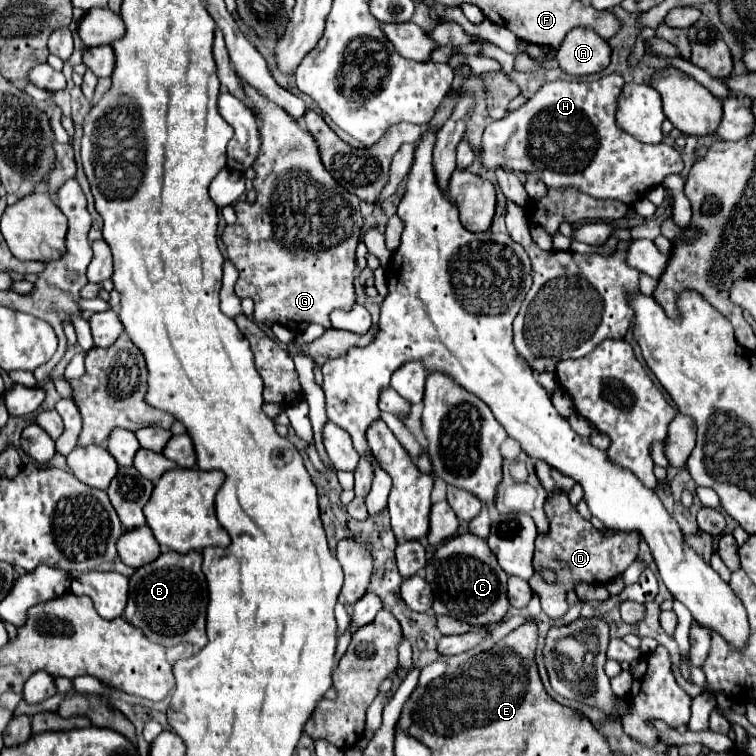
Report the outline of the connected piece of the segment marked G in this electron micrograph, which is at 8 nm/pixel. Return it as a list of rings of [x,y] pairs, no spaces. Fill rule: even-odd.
[[[245,84],[245,92],[259,110],[257,120],[261,122],[261,150],[253,166],[257,172],[257,178],[253,180],[257,200],[253,204],[237,202],[233,206],[237,222],[233,226],[227,226],[221,236],[227,246],[227,258],[239,270],[235,294],[239,298],[251,298],[255,302],[257,324],[271,320],[275,324],[287,326],[295,334],[301,334],[313,322],[331,328],[331,310],[349,310],[355,304],[355,248],[363,228],[359,198],[343,192],[343,188],[331,178],[331,174],[323,170],[317,144],[309,132],[305,132],[279,106],[259,96],[251,86]]]

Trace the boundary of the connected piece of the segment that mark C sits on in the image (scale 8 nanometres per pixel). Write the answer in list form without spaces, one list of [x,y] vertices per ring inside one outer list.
[[[471,532],[457,534],[435,550],[435,558],[425,570],[427,582],[433,588],[433,612],[437,616],[445,614],[471,626],[483,626],[495,624],[507,614],[507,574],[499,568],[495,554],[483,538],[475,538]]]

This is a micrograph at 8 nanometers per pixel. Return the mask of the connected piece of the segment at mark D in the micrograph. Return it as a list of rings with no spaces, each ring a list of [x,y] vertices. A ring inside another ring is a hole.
[[[555,492],[545,502],[545,514],[549,518],[549,534],[539,536],[535,540],[535,566],[547,566],[553,568],[559,576],[557,584],[545,584],[539,576],[533,576],[529,580],[531,588],[541,598],[543,612],[549,618],[561,618],[567,612],[567,598],[565,594],[573,588],[573,582],[587,582],[587,584],[605,584],[627,570],[637,558],[639,552],[639,534],[623,534],[613,532],[613,536],[603,536],[589,520],[579,516],[575,506],[571,506],[567,494]]]

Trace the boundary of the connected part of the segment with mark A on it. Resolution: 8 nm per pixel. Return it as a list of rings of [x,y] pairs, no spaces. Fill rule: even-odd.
[[[587,28],[571,30],[555,54],[561,70],[571,76],[585,76],[605,70],[609,66],[609,56],[611,48],[607,40]]]

